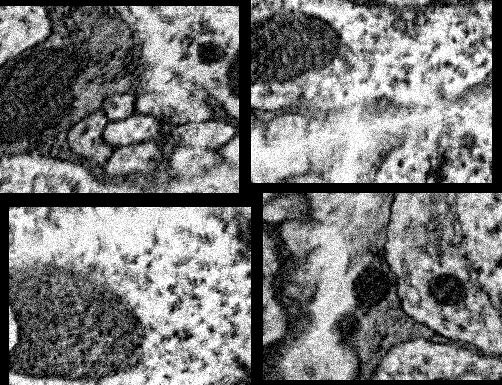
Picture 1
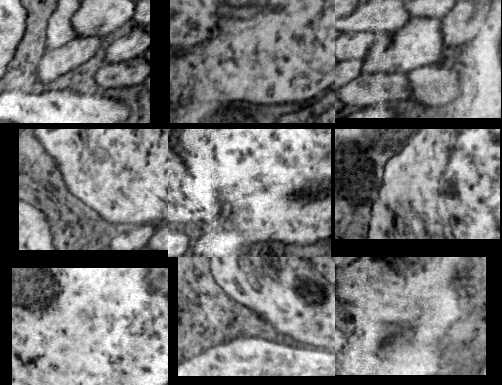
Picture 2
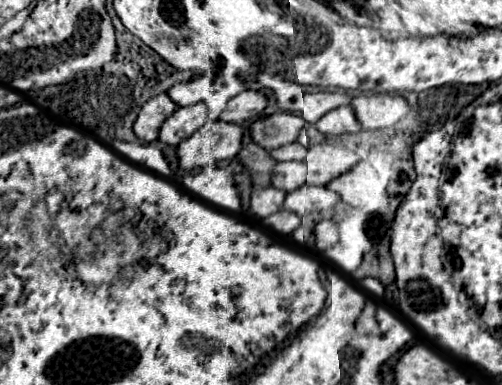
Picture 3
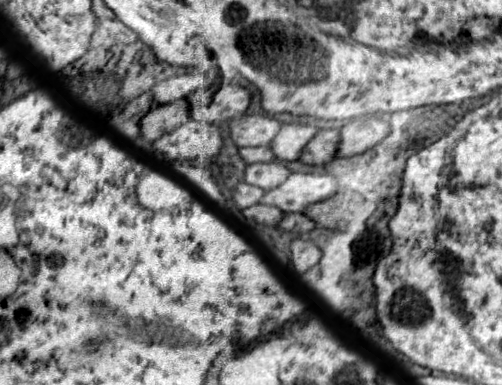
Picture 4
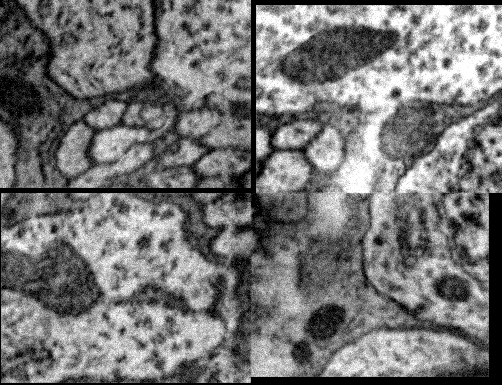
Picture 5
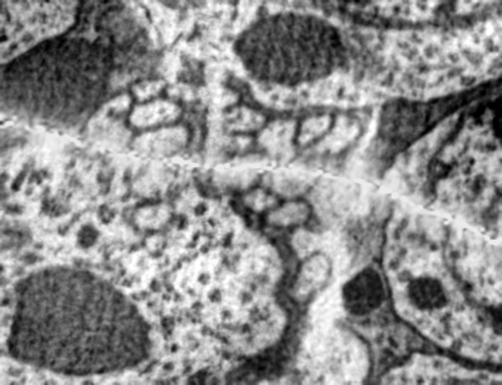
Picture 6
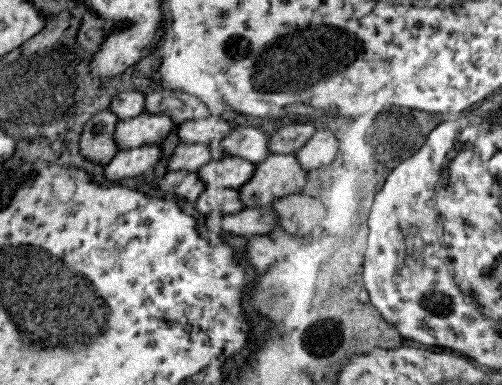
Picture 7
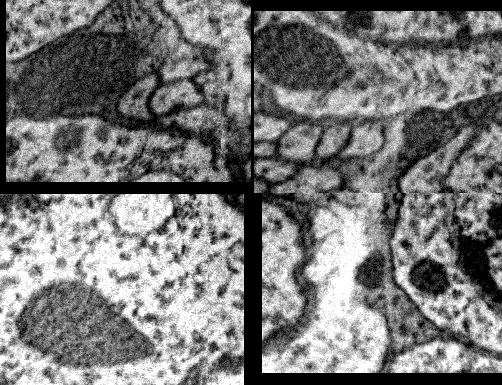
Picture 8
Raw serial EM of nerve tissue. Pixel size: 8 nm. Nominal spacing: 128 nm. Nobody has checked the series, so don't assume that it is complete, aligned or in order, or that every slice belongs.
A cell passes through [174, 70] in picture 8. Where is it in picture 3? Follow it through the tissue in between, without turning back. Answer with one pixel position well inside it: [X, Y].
[202, 89]

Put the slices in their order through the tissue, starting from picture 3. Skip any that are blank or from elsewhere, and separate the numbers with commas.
3, 4, 8, 6, 1, 7, 5, 2

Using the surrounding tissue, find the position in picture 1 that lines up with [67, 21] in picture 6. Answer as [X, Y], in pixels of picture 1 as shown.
[55, 31]

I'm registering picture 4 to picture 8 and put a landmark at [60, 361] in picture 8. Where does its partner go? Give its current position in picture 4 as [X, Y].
[80, 345]

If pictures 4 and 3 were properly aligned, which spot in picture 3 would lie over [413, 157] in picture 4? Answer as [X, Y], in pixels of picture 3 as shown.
[412, 146]

